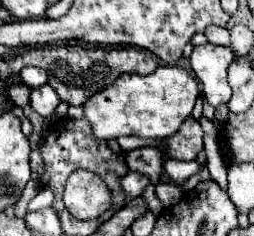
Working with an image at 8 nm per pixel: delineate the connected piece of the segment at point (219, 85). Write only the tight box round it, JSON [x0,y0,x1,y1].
[190,44,232,106]

